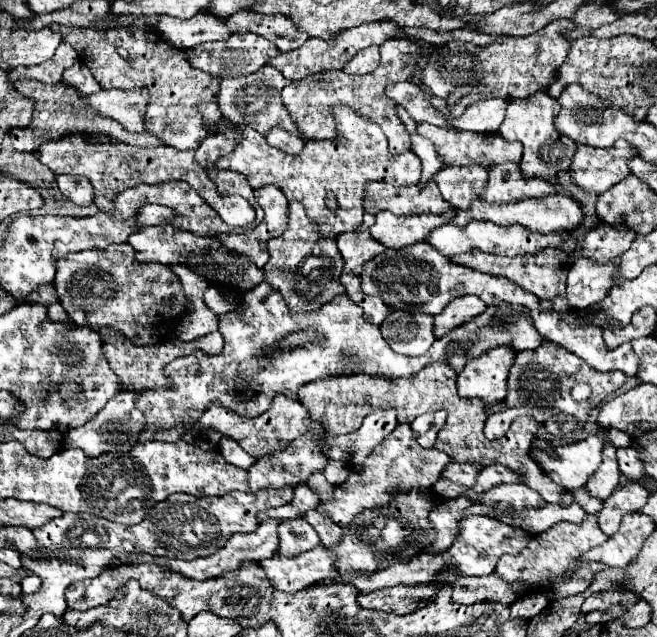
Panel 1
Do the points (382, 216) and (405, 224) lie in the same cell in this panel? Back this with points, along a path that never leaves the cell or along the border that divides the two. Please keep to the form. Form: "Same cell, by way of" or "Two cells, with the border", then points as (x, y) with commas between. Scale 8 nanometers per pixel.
Same cell, by way of (391, 229)

